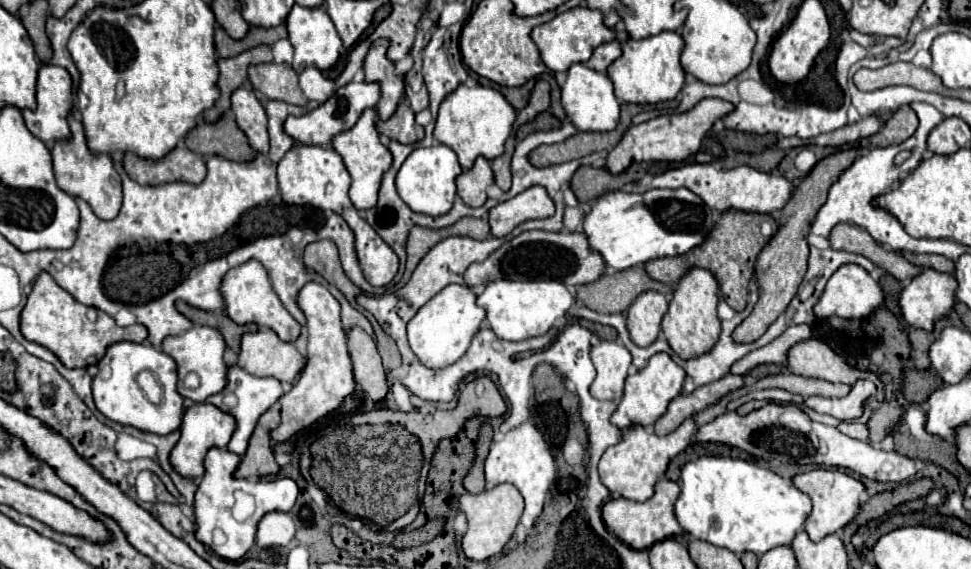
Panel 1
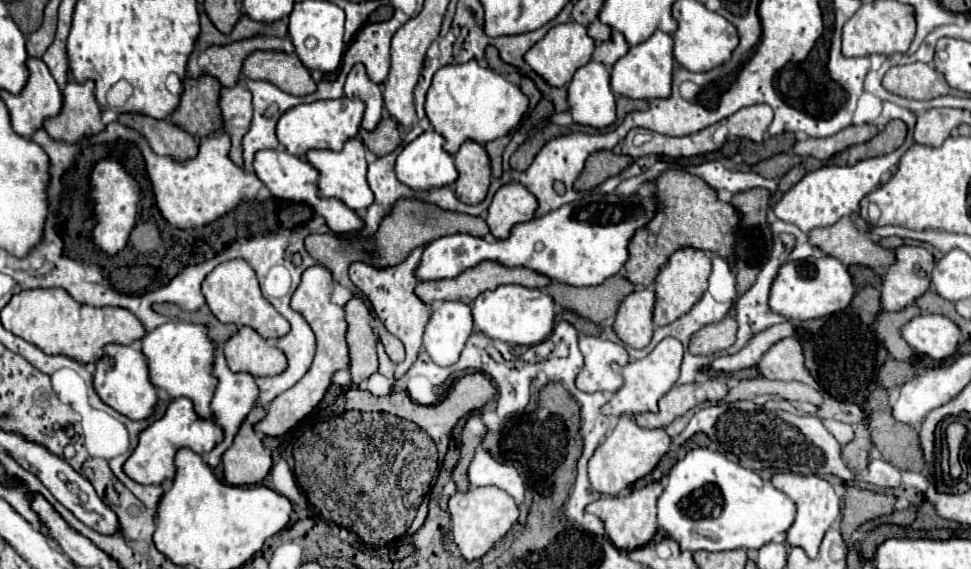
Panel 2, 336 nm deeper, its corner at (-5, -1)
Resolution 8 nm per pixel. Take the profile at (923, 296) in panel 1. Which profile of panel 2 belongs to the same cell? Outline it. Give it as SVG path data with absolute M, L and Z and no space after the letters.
M900 246L894 250L896 262L882 278L880 304L886 312L902 310L930 288L934 258L924 246Z

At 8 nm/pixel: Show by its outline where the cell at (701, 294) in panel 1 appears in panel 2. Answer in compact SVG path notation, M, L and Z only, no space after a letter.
M680 248L676 250L668 262L660 268L654 286L656 286L656 304L654 304L654 324L666 326L668 322L674 322L680 318L680 314L686 314L706 292L708 288L708 276L712 272L712 262L706 256L704 250L696 248Z

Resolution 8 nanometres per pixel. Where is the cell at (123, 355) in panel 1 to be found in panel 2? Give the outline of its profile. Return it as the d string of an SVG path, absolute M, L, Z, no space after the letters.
M108 344L104 348L104 356L96 362L94 390L104 404L112 406L116 412L120 412L130 420L148 418L158 398L156 388L148 380L148 366L144 354L140 350L134 350L132 346L120 346L120 344Z

